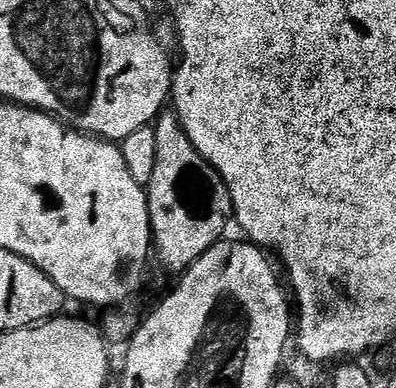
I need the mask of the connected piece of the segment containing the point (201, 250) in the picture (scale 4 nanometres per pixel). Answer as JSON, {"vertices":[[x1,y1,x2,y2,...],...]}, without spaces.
{"vertices":[[165,111,154,122,158,139,158,160,154,162,154,175,148,180,148,214,152,224,154,257,175,275,183,274,204,254,211,245,225,236,224,228,233,216,232,200,228,188,218,171,190,143,186,131,181,127,175,112]]}

